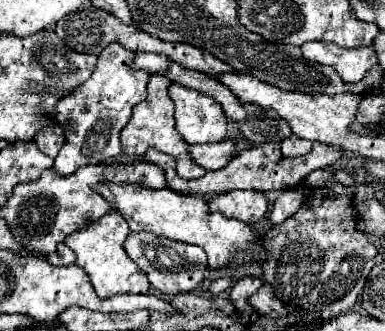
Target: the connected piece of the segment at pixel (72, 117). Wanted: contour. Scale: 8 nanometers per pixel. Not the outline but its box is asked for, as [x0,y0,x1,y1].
[55,43,149,175]

